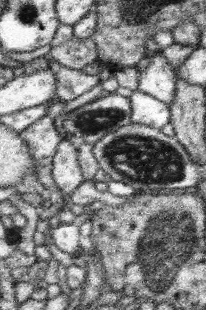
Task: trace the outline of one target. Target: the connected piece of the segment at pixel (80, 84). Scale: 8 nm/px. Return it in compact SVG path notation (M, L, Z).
M54 58L49 59L49 67L56 73L58 98L63 102L76 100L78 96L86 94L88 90L92 90L101 81L98 75L90 75L81 70L62 66L62 64L54 62Z

